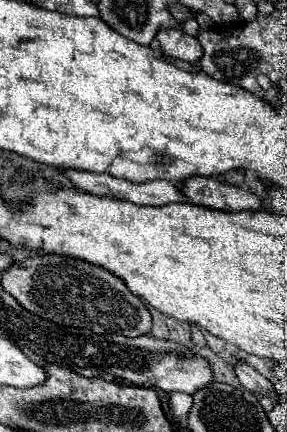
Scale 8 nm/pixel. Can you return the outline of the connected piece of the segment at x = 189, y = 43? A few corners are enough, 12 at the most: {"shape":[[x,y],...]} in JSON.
{"shape":[[184,31],[156,35],[164,55],[188,63],[202,57],[196,37]]}

